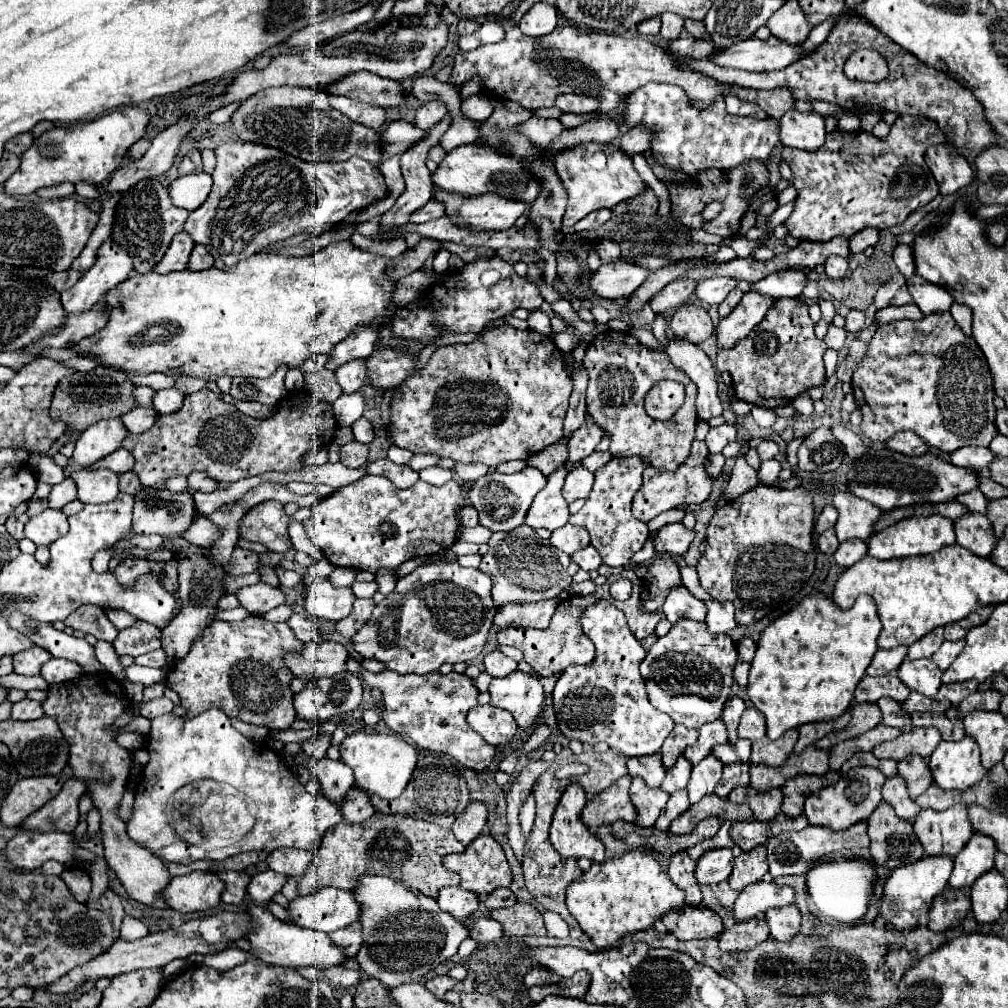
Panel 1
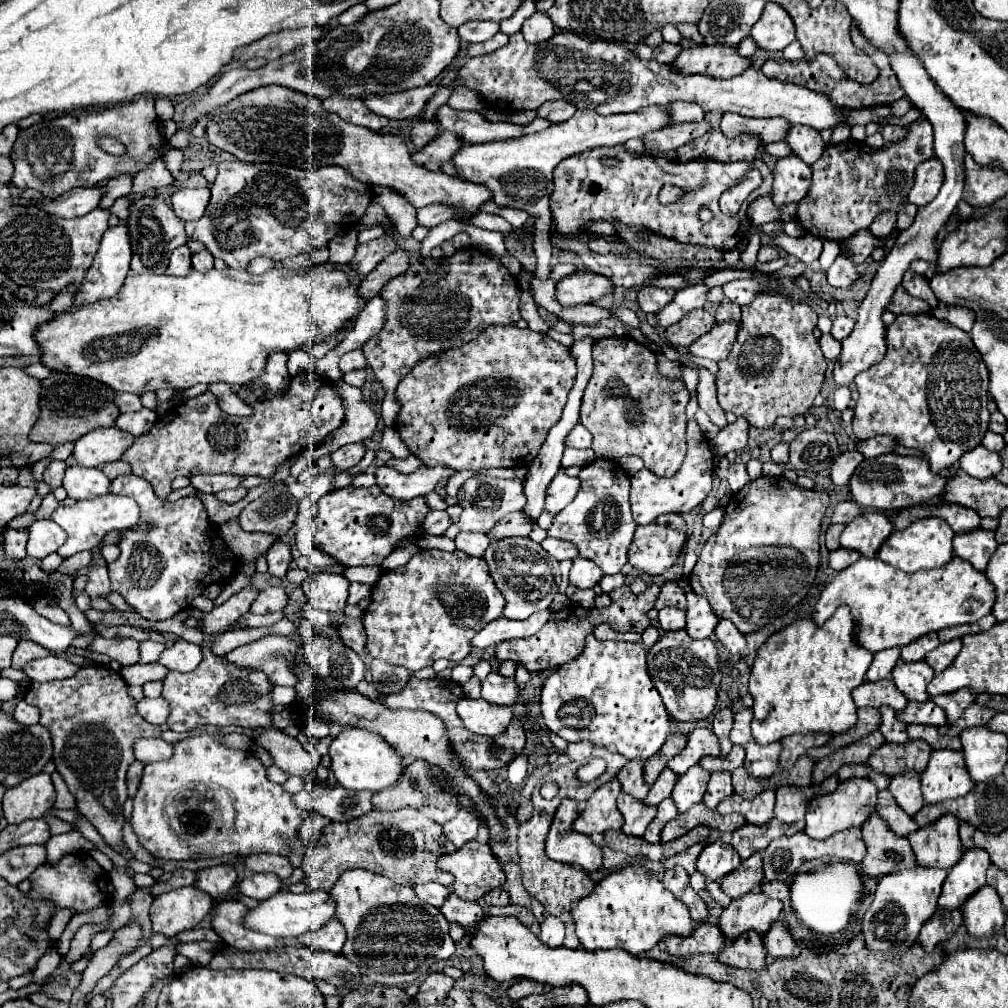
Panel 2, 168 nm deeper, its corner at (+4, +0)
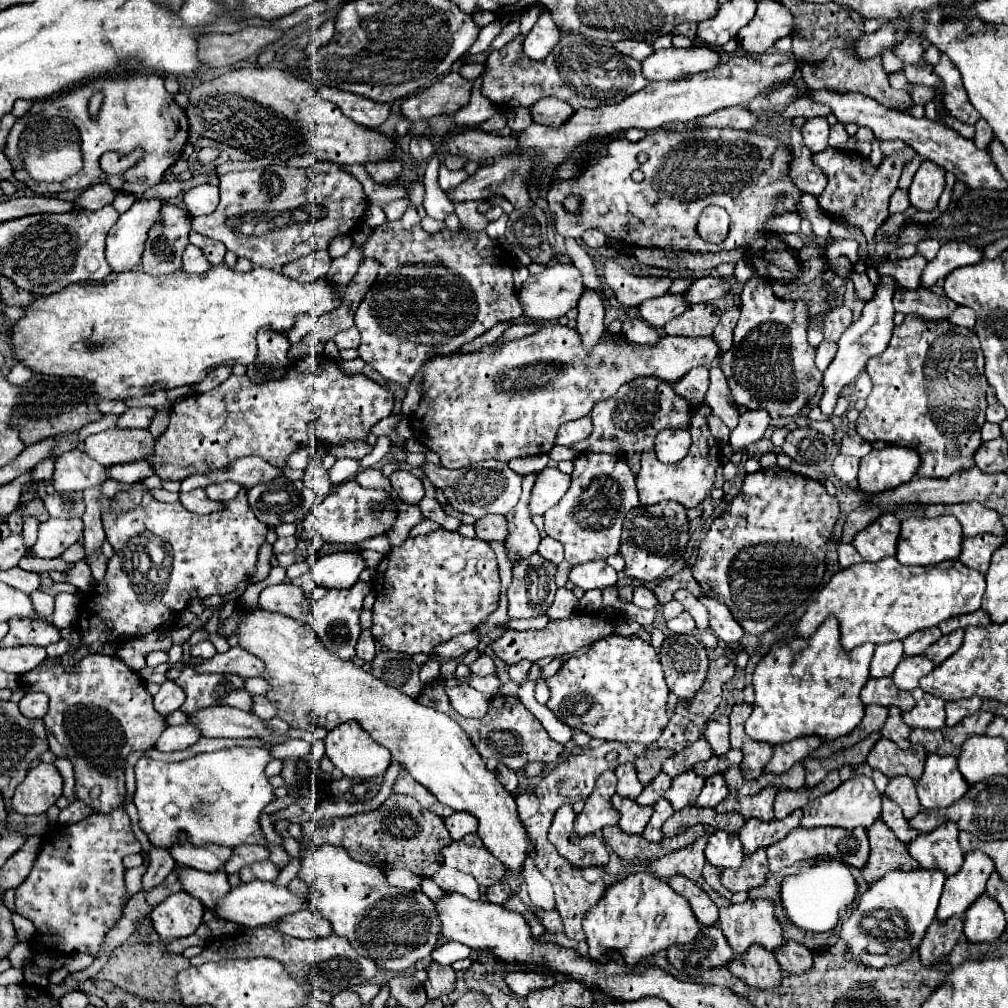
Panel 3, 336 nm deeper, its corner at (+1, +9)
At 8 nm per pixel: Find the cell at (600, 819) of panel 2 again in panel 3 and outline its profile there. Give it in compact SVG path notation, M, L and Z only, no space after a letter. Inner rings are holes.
M613 770L603 772L597 778L595 790L585 800L585 808L575 818L575 832L579 836L593 834L607 824L619 824L619 812L611 806L611 796L617 790L617 776Z

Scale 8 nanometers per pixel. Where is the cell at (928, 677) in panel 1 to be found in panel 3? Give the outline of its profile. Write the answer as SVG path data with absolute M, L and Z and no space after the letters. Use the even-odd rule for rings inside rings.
M905 656L893 672L893 682L899 690L915 690L919 688L919 680L927 676L935 664L925 656Z

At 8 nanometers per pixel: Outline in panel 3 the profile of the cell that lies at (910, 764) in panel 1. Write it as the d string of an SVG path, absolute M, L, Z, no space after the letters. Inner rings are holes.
M911 776L891 778L885 794L901 806L907 820L911 820L917 812L921 812L921 804L919 804L919 798L917 798L917 792L915 792L915 782L913 782Z

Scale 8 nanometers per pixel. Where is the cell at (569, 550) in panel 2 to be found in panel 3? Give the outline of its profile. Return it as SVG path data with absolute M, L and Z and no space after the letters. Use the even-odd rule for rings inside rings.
M545 536L539 544L539 550L537 550L545 560L551 560L555 564L563 562L563 544L559 544L559 540L551 538L551 536Z

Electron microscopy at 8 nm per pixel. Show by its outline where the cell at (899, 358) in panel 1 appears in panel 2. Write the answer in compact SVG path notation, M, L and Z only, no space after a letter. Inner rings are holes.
M926 313L896 317L896 321L888 327L886 343L888 351L884 359L872 365L872 369L858 373L854 379L858 389L852 421L854 435L860 441L876 435L888 435L908 449L922 451L928 457L932 473L942 475L948 467L956 467L966 451L978 447L988 431L988 369L976 351L970 333Z

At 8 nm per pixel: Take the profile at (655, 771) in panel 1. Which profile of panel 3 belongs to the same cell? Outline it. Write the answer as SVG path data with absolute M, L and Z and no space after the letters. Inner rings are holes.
M621 764L621 766L617 768L615 774L617 774L617 778L619 778L617 794L637 798L637 796L643 792L643 784L641 784L639 778L637 778L635 764Z

